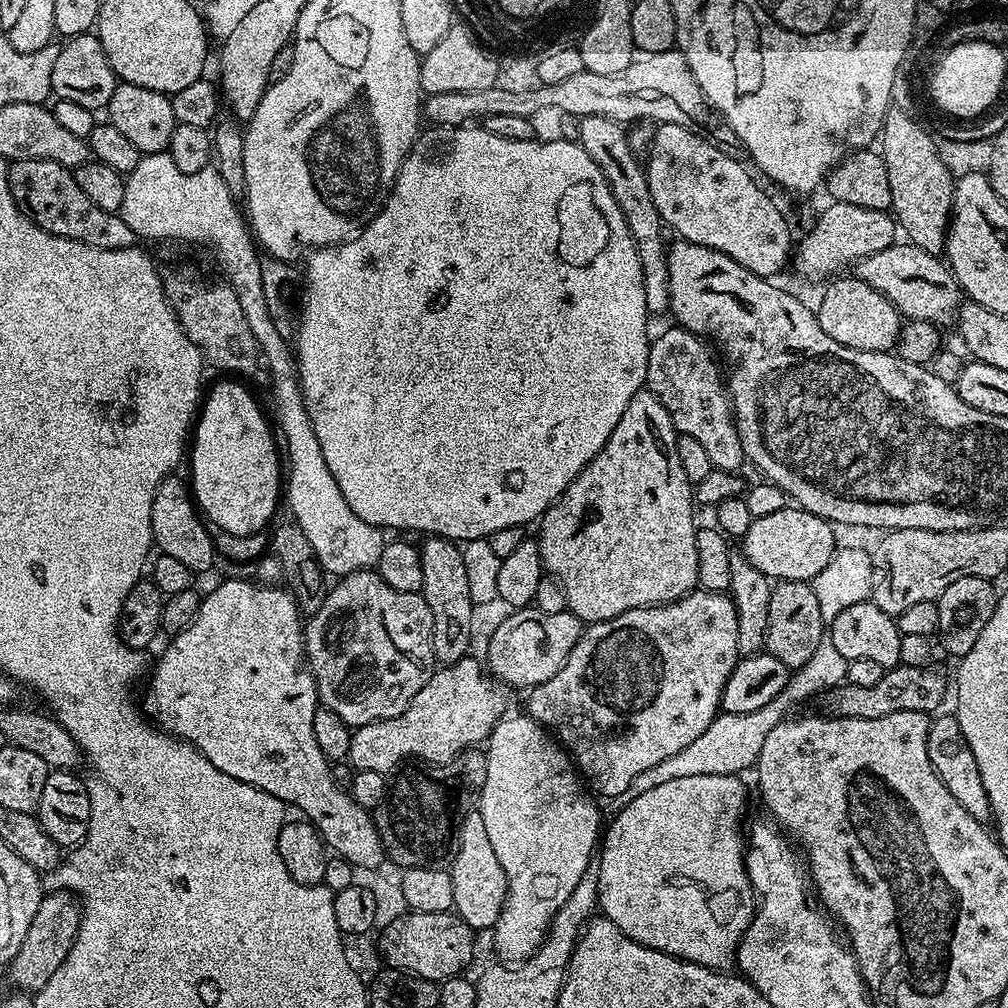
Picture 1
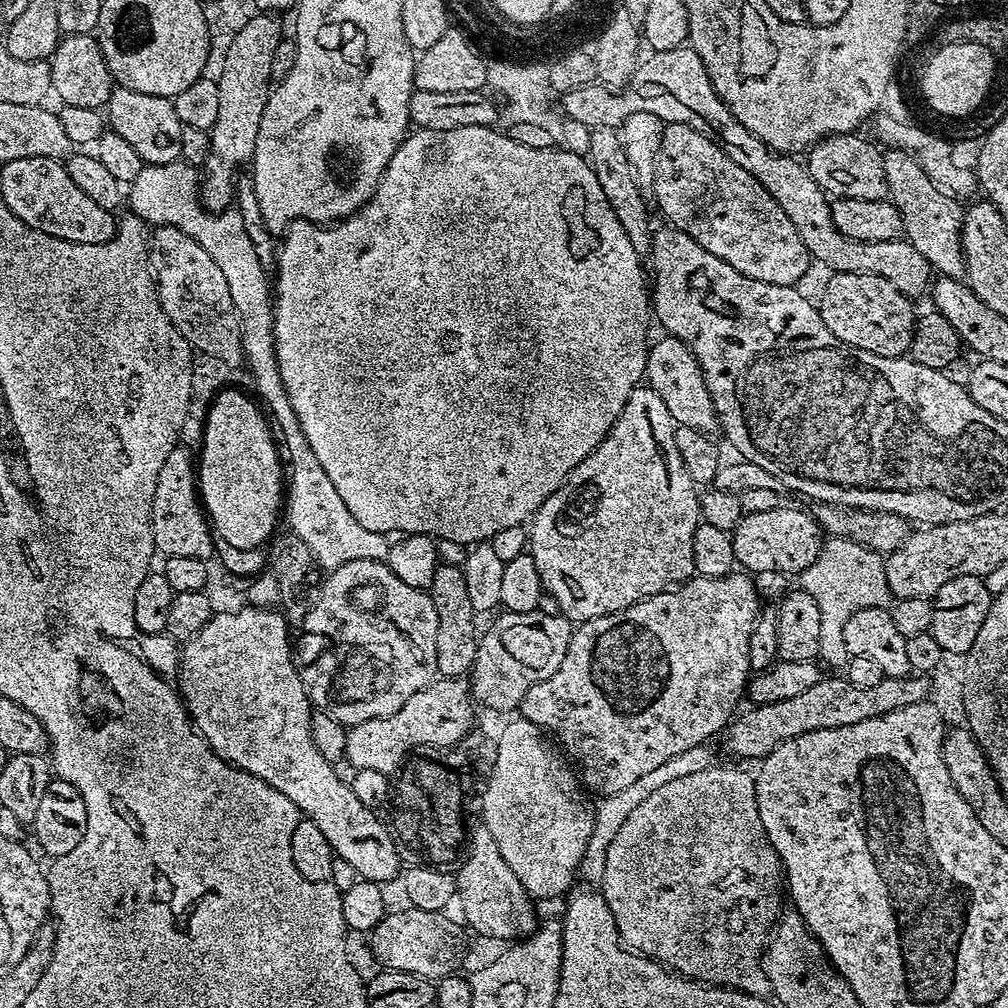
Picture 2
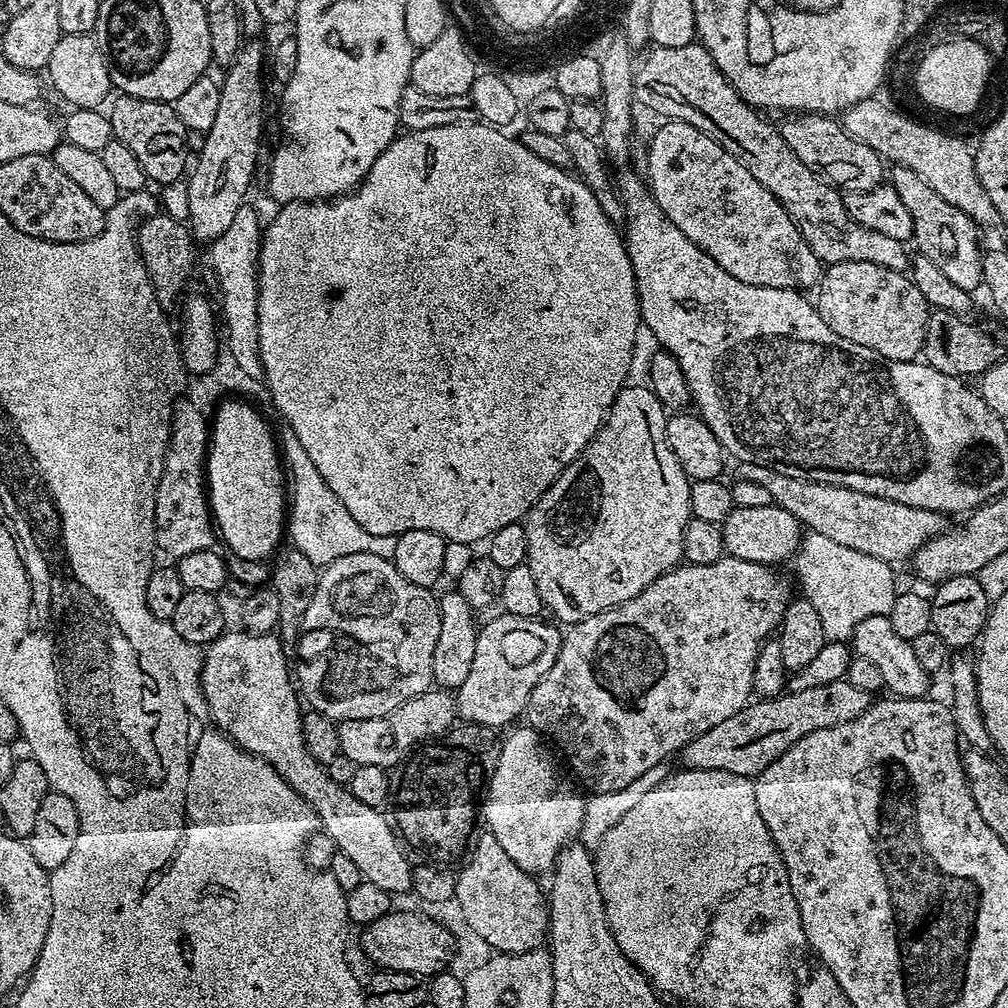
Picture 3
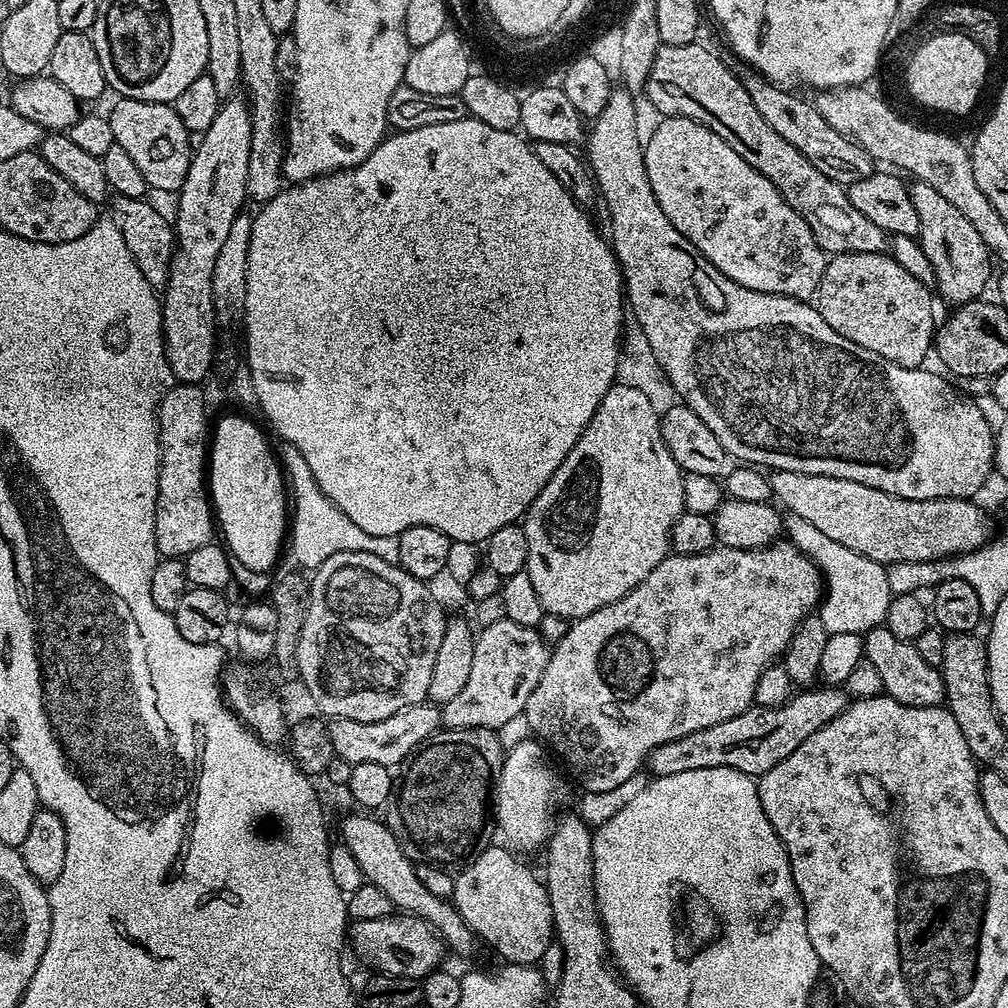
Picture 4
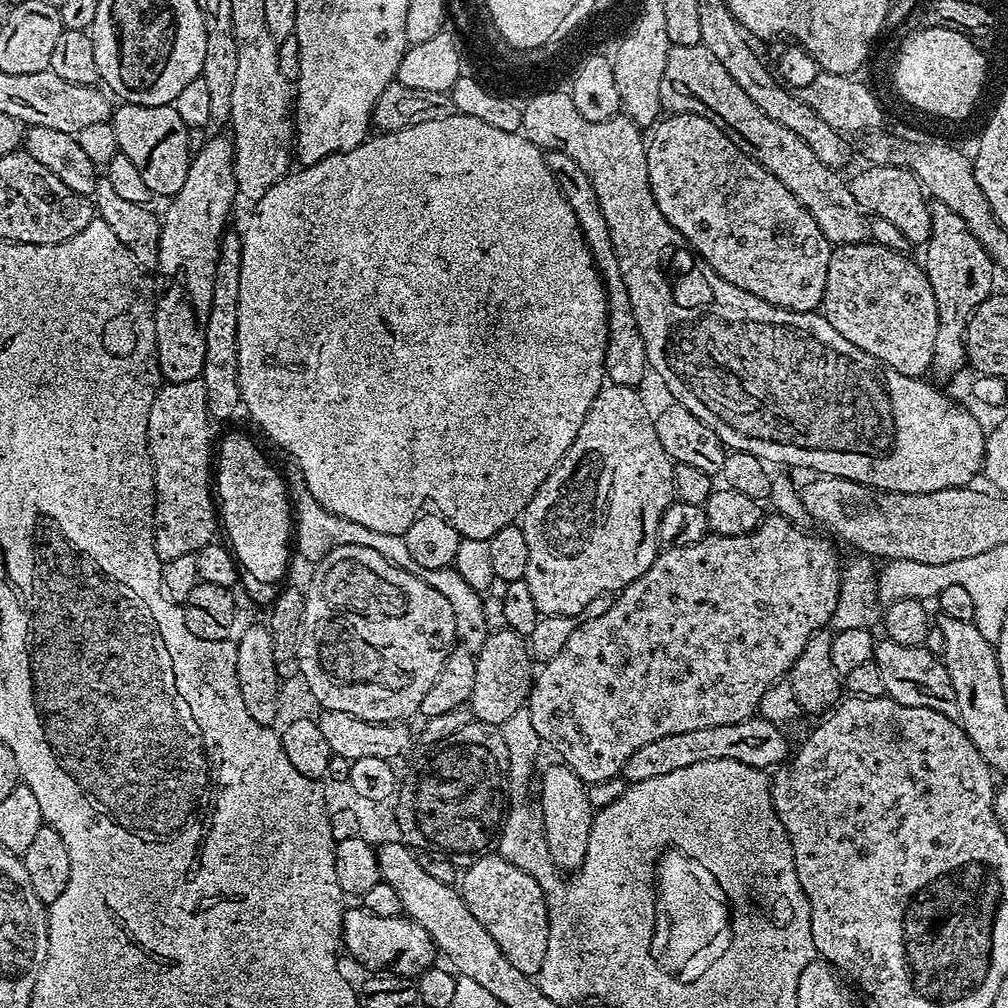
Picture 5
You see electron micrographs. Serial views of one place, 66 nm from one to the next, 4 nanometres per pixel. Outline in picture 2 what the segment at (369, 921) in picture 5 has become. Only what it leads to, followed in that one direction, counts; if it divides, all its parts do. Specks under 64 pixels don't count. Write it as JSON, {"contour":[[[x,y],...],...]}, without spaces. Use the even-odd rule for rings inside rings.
{"contour":[[[404,906],[401,912],[389,911],[370,933],[372,956],[380,966],[393,972],[414,974],[433,982],[441,980],[459,969],[456,967],[464,956],[465,929],[457,924],[444,912],[418,910],[411,906]]]}

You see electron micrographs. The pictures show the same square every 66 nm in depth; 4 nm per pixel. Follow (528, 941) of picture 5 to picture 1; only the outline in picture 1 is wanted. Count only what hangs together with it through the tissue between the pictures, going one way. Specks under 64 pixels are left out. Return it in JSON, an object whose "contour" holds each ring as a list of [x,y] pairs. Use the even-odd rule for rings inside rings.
{"contour":[[[478,810],[469,812],[460,824],[460,845],[450,871],[454,882],[452,906],[456,915],[473,930],[495,929],[508,897],[508,883],[502,870],[502,862],[498,862],[498,857],[494,855],[494,846],[490,846],[490,837],[486,835],[486,822],[482,822],[482,814]]]}

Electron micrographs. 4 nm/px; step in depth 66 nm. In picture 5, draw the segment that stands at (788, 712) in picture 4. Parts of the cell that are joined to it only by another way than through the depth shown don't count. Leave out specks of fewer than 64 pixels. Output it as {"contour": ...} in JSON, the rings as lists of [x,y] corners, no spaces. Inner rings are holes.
{"contour":[[[757,714],[751,720],[734,722],[730,726],[706,726],[703,730],[686,730],[682,734],[654,738],[654,742],[642,746],[642,750],[634,750],[634,754],[626,758],[622,776],[628,784],[637,784],[646,782],[646,778],[658,778],[662,774],[694,766],[694,762],[708,762],[714,758],[730,758],[748,766],[768,770],[773,766],[783,765],[789,759],[790,748],[788,752],[788,740],[784,737],[784,732],[781,725],[772,724]]]}

